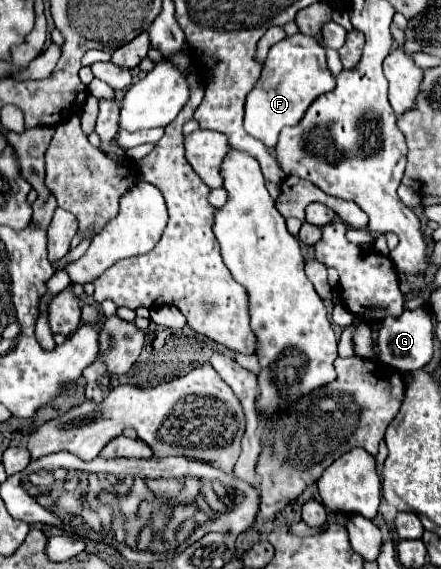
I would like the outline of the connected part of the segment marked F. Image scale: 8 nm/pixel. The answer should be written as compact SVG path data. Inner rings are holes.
M294 34L278 44L274 44L268 52L268 58L262 68L262 76L246 96L246 114L244 128L254 138L262 140L266 148L274 148L278 142L278 132L284 126L298 124L308 106L324 92L334 90L336 80L326 66L326 50L324 46L304 34Z

